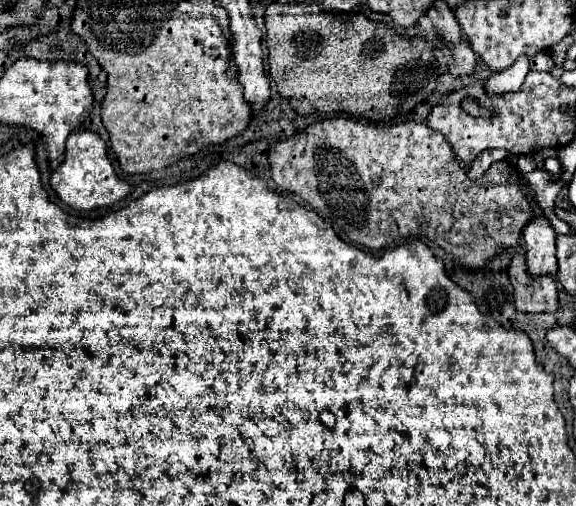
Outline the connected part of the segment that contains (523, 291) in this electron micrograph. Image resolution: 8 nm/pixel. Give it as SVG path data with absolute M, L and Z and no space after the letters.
M525 250L515 252L507 272L515 288L515 306L519 312L557 310L557 282L551 276L533 278L525 266Z

